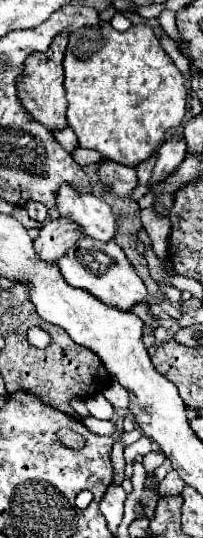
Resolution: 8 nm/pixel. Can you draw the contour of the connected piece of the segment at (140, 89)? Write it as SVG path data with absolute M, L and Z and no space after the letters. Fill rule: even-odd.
M99 22L93 28L79 28L69 36L63 68L69 128L77 134L81 148L97 150L107 160L135 168L159 150L169 128L179 126L187 114L187 76L177 70L149 26L139 24L119 32L109 22Z

